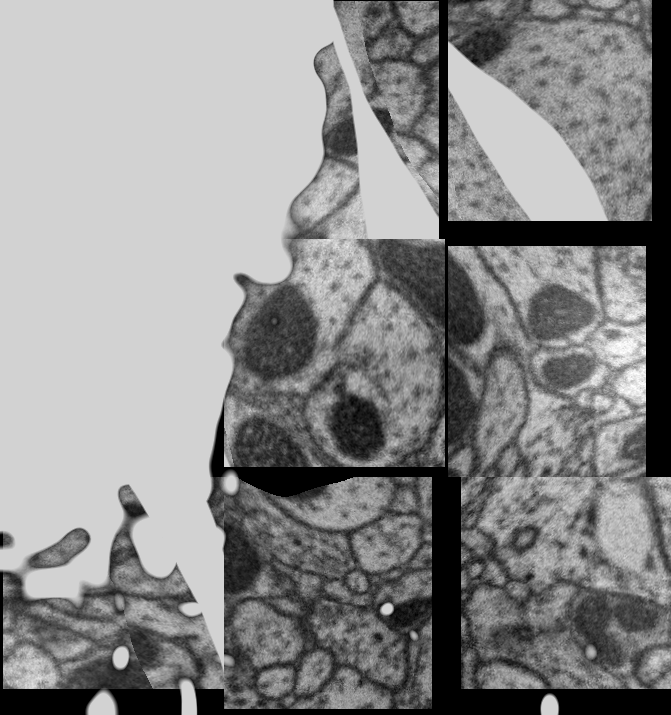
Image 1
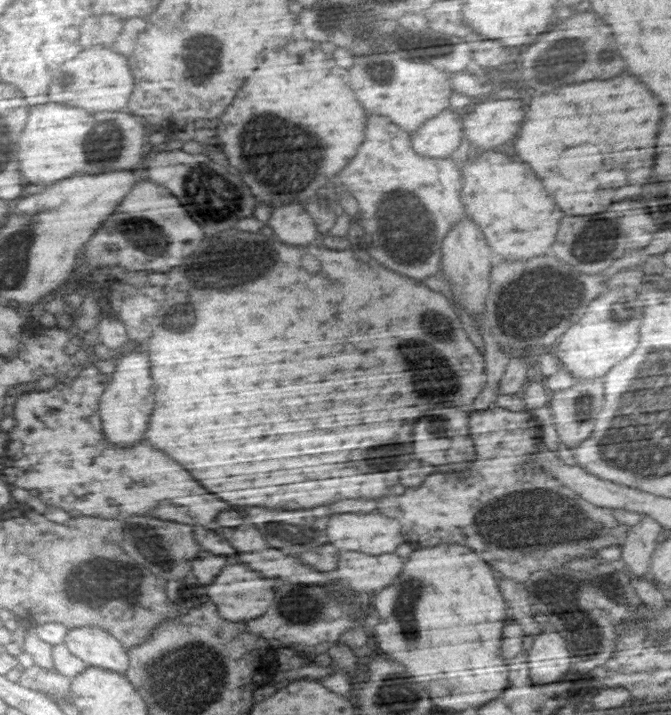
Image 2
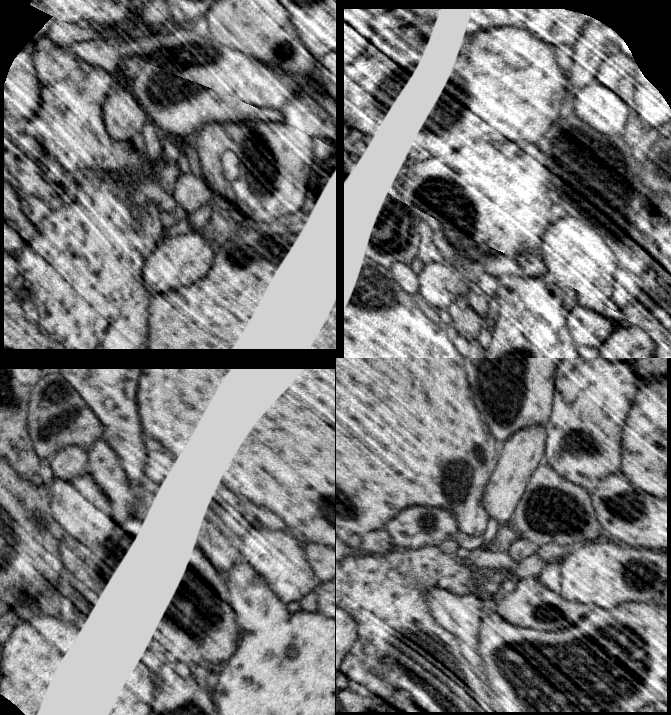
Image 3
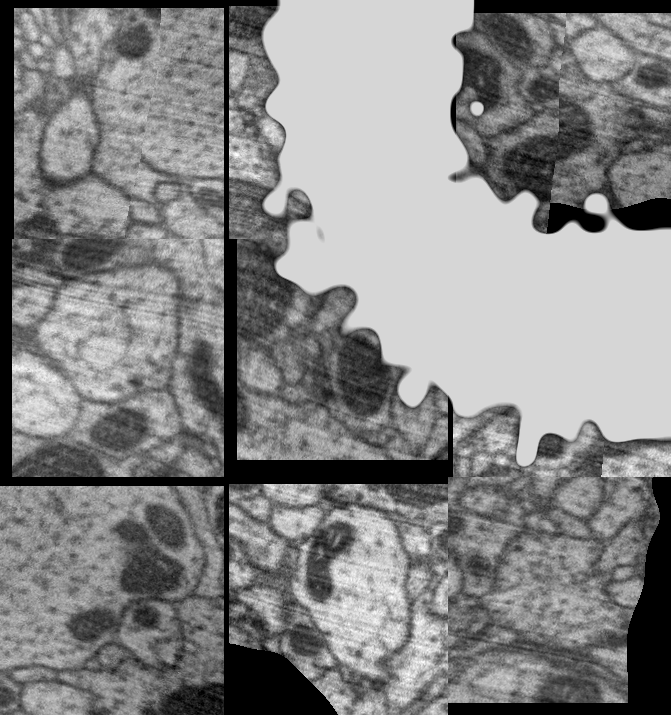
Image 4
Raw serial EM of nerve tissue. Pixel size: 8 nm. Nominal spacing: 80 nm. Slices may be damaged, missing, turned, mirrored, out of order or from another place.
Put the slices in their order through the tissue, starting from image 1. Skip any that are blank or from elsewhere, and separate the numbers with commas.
1, 3, 2, 4

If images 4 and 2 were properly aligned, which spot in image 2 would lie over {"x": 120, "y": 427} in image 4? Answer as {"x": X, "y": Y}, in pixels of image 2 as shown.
{"x": 598, "y": 233}

